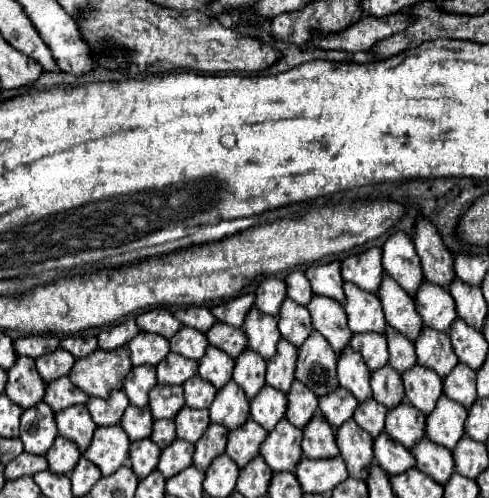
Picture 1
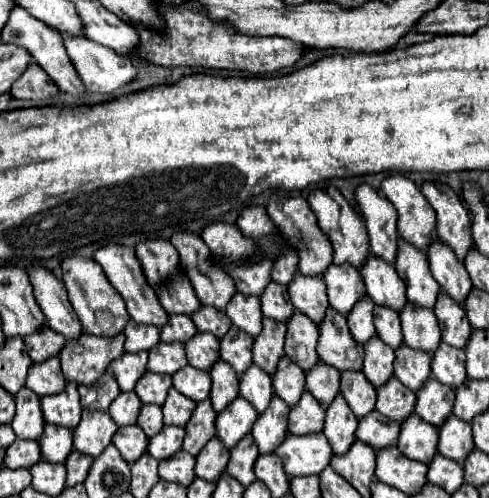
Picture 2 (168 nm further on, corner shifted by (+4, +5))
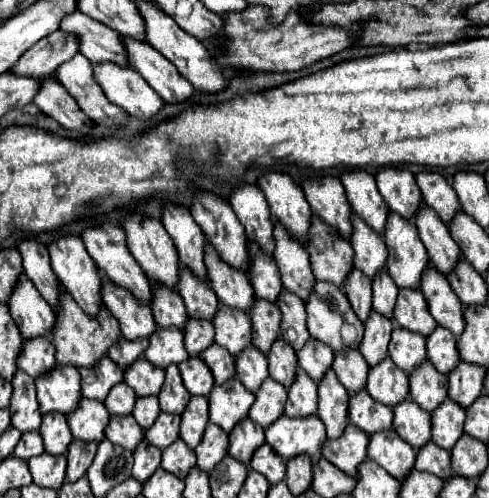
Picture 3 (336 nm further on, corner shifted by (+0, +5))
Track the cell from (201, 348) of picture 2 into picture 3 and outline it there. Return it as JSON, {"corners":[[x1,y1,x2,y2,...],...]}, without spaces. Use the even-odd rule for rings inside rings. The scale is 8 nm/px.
{"corners":[[190,319,184,329,184,345,190,357,198,357,202,351,214,345,214,325,202,319]]}

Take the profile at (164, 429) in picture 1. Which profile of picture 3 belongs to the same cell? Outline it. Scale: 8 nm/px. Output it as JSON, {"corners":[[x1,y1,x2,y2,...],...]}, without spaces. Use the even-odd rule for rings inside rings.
{"corners":[[138,397,138,399,136,399,132,417,138,421,138,425,140,425,142,429,152,427,152,423,158,419,158,415,160,415,158,397]]}

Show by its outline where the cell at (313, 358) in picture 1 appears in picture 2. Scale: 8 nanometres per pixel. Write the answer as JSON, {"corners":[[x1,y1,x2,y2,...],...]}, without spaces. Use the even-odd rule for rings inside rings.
{"corners":[[298,311,288,319,286,327,288,331,286,331,284,351,294,363,298,363,304,371,308,371,318,361,318,355,316,355,318,327,304,313,298,313]]}

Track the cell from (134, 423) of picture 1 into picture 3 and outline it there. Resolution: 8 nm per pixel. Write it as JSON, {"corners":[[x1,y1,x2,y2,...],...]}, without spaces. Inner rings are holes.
{"corners":[[118,383,108,393,104,405,110,411,110,415,132,415,132,407,136,403,136,393,126,383]]}

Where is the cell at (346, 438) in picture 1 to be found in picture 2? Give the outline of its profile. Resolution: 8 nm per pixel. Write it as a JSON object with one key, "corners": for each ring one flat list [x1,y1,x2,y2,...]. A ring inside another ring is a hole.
{"corners":[[336,395,334,401,326,407,326,419,324,419,324,435,328,437,328,443,330,443,330,447,332,447,332,451,336,455,344,455,350,449,350,445,356,441,356,435,354,435,356,427,358,427,356,415,350,411,348,403,344,401,344,397]]}

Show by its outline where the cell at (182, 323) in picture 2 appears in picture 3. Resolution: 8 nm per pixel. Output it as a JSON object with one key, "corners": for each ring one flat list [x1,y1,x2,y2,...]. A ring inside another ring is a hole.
{"corners":[[154,285,152,313,154,313,156,323,164,329,176,327,176,329,184,331,184,327,188,323,188,313,186,313,186,307,184,307,180,295,166,287,160,287,160,285,158,287]]}

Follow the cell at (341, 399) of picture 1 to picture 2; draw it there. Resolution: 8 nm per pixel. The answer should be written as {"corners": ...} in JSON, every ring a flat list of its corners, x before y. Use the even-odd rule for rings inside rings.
{"corners":[[318,361,306,373,306,389,322,403,328,405,340,393,340,371]]}

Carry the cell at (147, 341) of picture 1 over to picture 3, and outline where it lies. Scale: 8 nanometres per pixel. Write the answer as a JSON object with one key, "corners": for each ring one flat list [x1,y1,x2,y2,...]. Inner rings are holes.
{"corners":[[106,279,102,287,102,297,110,313,118,319,124,339,130,341,142,337,148,339,152,333,156,333,156,321,152,319,152,309,134,301,134,297,126,289,120,289]]}

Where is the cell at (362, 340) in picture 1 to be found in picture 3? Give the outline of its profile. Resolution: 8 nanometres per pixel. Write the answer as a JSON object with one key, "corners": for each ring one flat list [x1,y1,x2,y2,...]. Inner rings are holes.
{"corners":[[354,269,344,283,344,291,358,319,366,323,372,311,372,281,368,281,368,277,364,277,360,271]]}

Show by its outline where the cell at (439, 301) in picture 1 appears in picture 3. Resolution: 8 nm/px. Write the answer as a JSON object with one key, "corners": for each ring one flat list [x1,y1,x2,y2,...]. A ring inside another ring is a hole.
{"corners":[[390,213,384,241,390,251,388,273,394,283,402,289,420,289,420,277,430,265,430,259,416,225]]}

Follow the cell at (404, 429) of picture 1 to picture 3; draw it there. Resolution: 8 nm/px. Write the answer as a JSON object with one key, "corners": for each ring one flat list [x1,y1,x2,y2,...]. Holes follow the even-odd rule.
{"corners":[[384,359,384,363,376,365,368,373,368,385,366,391,370,393,372,399,378,403,384,403,388,407,396,407,404,403,410,393,408,393,408,375,400,371,392,359]]}

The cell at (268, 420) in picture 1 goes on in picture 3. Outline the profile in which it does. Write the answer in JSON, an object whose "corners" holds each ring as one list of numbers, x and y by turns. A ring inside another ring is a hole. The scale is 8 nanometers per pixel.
{"corners":[[254,345,246,347,236,357,236,379,248,387,248,391,256,393,260,389,260,383,268,377,268,361,266,355,262,355]]}

